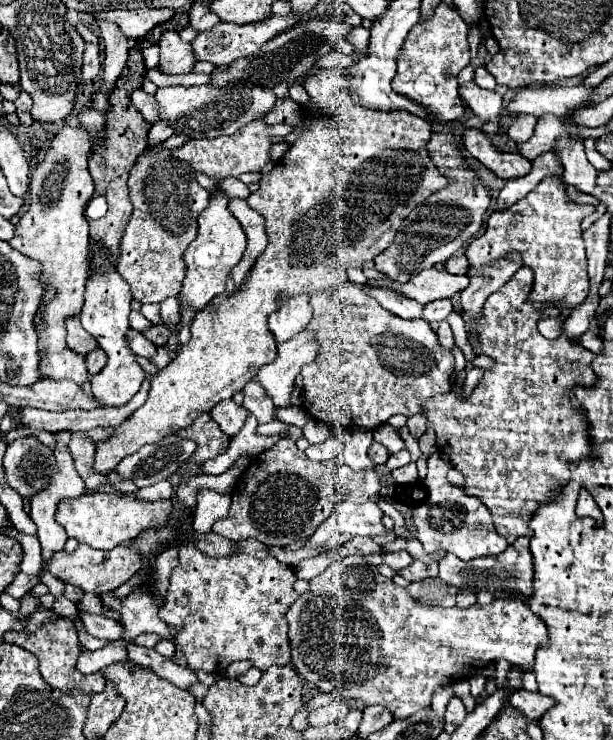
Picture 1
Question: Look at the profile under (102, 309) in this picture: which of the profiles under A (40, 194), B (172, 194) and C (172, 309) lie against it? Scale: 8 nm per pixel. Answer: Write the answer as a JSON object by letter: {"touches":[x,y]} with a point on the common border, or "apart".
{"A":{"touches":[84,294]},"B":{"touches":[125,280]},"C":"apart"}

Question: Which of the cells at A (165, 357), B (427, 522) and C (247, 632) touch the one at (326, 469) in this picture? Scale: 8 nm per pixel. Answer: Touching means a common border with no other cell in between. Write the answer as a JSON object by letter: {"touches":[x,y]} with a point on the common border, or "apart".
{"A":"apart","B":"apart","C":{"touches":[253,538]}}

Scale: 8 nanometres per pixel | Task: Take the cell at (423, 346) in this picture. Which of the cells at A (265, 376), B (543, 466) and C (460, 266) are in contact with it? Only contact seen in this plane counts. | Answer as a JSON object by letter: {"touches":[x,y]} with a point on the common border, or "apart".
{"A":{"touches":[317,351]},"B":{"touches":[432,396]},"C":"apart"}

